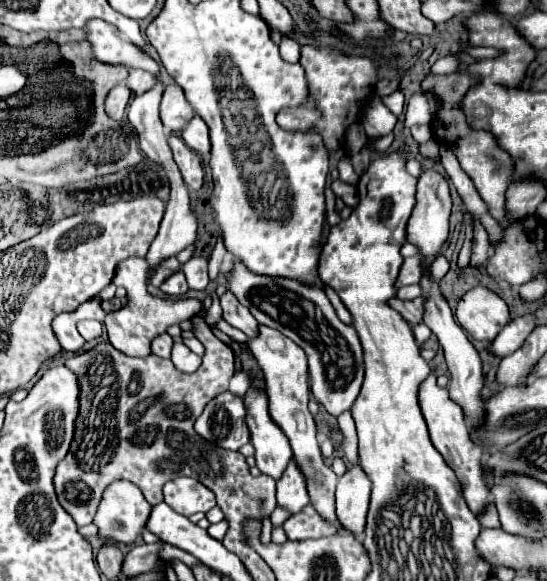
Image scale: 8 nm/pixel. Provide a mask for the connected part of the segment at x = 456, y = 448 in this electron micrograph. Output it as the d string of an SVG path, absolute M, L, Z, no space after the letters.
M432 370L428 374L428 378L420 384L418 404L420 404L422 416L424 416L426 424L428 424L428 432L430 432L430 440L432 440L434 448L444 456L446 464L456 472L456 476L458 476L458 480L462 484L468 508L474 514L478 514L488 502L488 486L484 484L484 474L482 474L482 466L480 466L484 452L482 452L480 446L476 446L470 440L466 416L462 414L462 408L450 398L448 388L440 388L436 384L436 370Z

